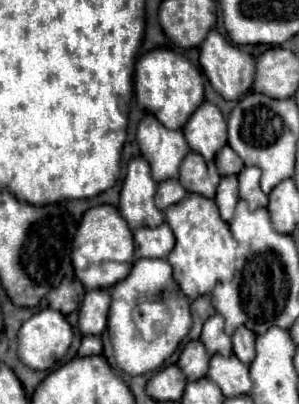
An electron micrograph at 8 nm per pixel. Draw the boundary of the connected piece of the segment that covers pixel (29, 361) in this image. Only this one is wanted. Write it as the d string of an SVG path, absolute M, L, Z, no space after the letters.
M52 308L26 320L18 332L18 358L32 370L50 370L72 344L72 326Z

